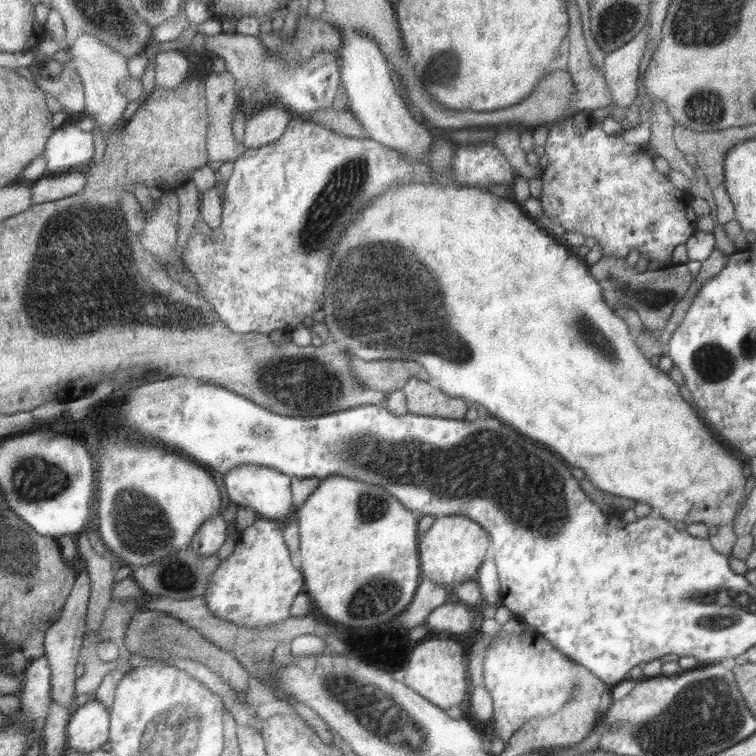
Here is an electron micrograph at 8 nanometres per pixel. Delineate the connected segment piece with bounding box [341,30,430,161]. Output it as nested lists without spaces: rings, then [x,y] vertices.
[[[355,30],[346,31],[345,42],[341,56],[344,86],[350,94],[351,110],[357,113],[370,138],[408,155],[410,161],[427,161],[430,132],[414,118],[405,96],[400,94],[392,63],[380,42],[374,35]]]

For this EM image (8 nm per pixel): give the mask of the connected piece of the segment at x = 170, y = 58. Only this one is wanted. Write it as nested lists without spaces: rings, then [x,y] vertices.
[[[179,49],[162,51],[156,63],[156,82],[164,88],[178,88],[184,80],[191,78],[192,61]]]

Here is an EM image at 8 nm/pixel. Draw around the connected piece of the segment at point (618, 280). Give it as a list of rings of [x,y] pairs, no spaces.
[[[602,256],[596,264],[589,266],[592,276],[602,287],[605,302],[612,308],[628,305],[640,315],[646,331],[663,329],[670,319],[678,301],[686,294],[693,282],[692,273],[684,264],[668,264],[657,270],[647,270],[643,265],[630,266],[622,256]]]

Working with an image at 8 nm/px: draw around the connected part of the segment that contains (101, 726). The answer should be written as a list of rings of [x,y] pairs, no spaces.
[[[91,699],[73,712],[68,726],[69,746],[78,752],[96,752],[109,748],[113,716],[100,699]]]

